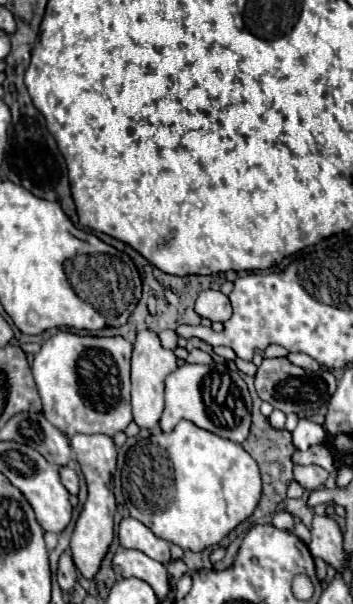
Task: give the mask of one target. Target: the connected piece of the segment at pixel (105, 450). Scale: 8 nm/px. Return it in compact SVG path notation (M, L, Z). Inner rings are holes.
M75 434L69 438L69 442L87 482L87 500L75 522L75 530L71 536L71 554L79 574L85 578L93 578L113 540L113 514L117 504L111 492L111 480L117 470L117 448L113 444L113 438L105 434Z

